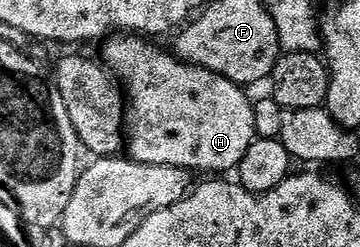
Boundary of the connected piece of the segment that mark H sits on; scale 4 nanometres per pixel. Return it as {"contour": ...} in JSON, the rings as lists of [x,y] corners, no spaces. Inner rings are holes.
{"contour":[[[127,36],[112,37],[106,43],[102,58],[112,71],[120,70],[123,74],[147,70],[147,78],[131,78],[127,86],[125,82],[126,93],[127,90],[131,93],[131,114],[135,117],[130,157],[150,166],[196,170],[203,174],[199,176],[223,176],[226,170],[238,168],[256,140],[253,102],[247,99],[248,91],[228,78],[180,62],[170,53],[151,58],[150,52],[139,42],[142,41]]]}

